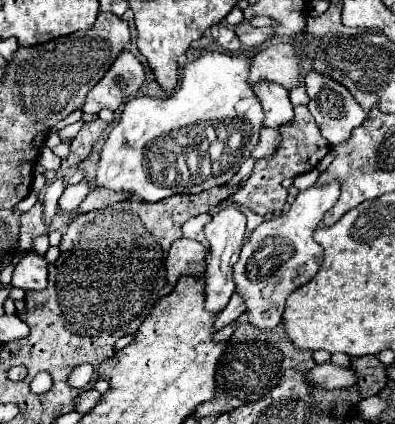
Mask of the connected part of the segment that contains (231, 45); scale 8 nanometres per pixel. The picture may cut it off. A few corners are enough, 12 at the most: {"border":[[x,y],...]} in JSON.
{"border":[[230,25],[216,27],[212,35],[226,53],[242,49]]}

